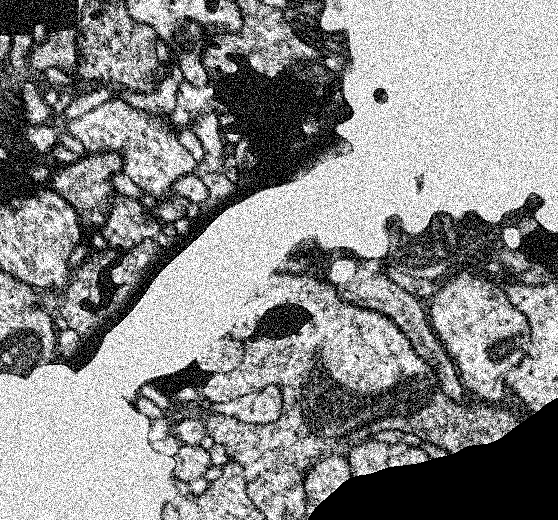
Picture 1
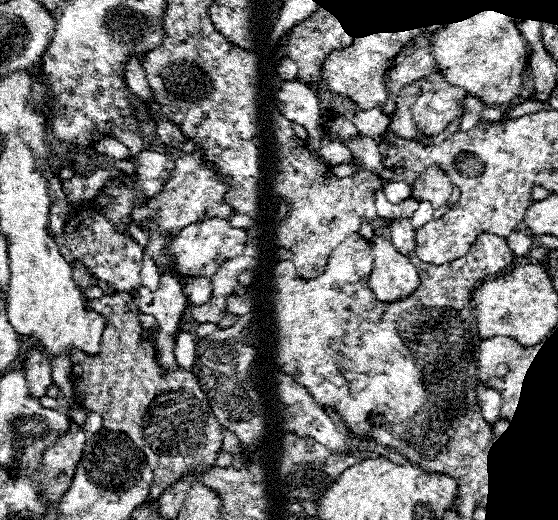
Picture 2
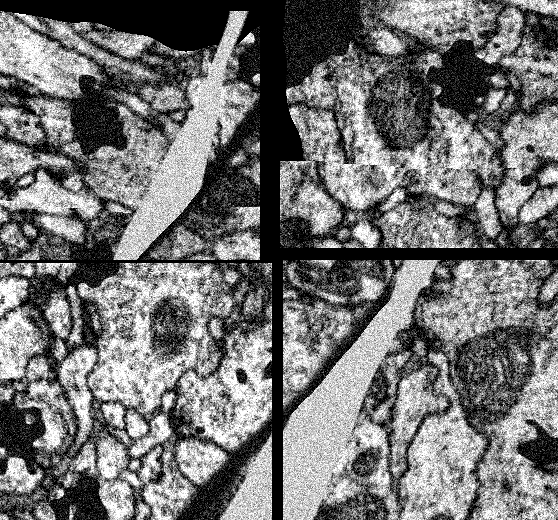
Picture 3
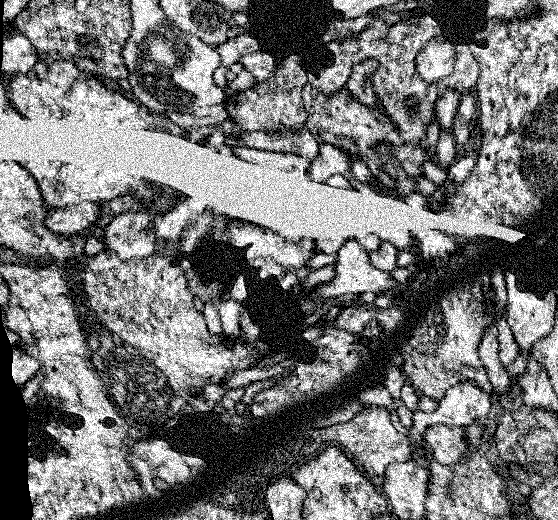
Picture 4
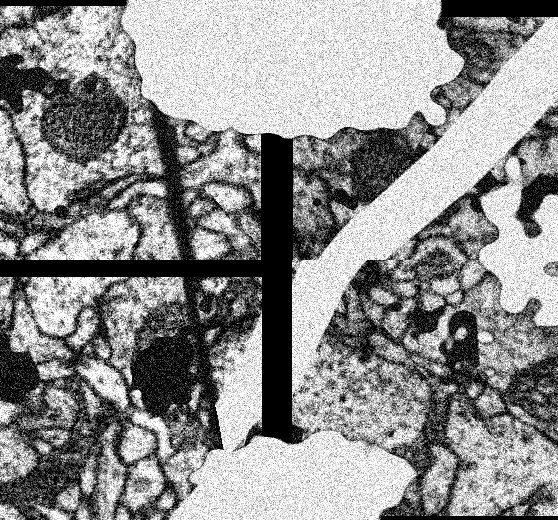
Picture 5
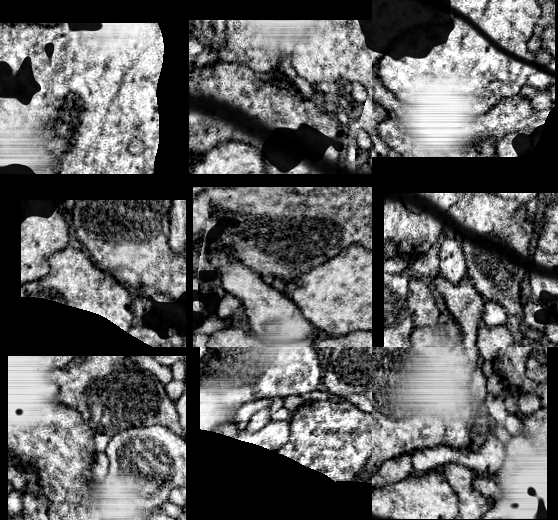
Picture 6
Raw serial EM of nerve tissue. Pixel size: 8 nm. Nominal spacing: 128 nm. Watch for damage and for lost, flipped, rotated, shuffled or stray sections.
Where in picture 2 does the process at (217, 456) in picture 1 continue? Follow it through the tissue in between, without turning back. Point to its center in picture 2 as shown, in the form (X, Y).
(425, 213)

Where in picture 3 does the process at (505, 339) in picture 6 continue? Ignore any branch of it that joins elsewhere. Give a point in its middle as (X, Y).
(111, 456)

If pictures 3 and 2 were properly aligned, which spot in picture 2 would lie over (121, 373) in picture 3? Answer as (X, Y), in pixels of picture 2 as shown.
(355, 194)

